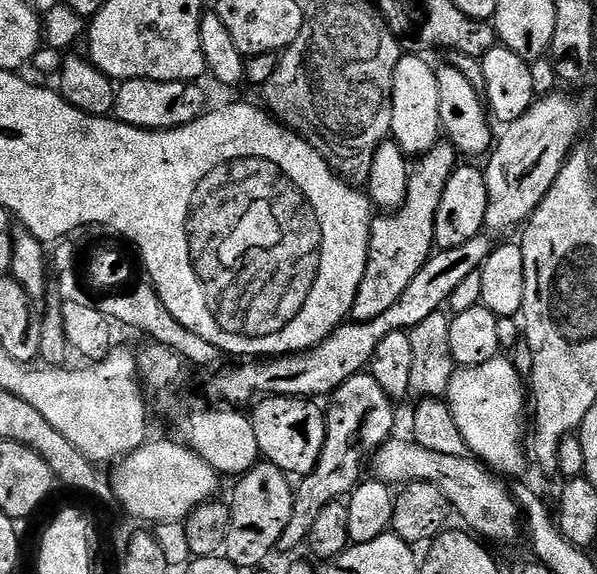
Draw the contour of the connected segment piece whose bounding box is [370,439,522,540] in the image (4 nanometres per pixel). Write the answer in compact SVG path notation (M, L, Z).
M390 439L372 457L370 472L375 479L389 486L403 486L413 480L430 482L446 494L453 511L459 516L461 514L466 522L465 527L483 539L510 540L520 531L522 513L513 493L509 489L507 491L500 484L502 482L473 457L435 453L415 442Z

